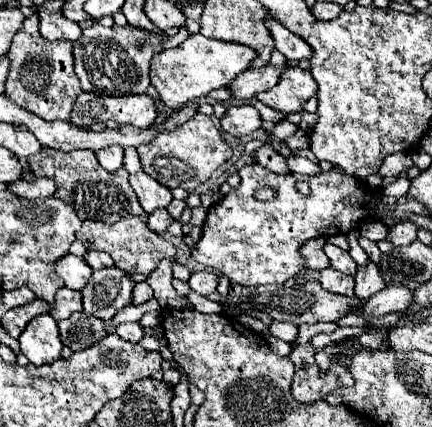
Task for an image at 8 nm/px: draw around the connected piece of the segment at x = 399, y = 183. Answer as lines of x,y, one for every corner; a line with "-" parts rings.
398,177
394,179
388,187
384,187
384,197
388,203
396,203
398,197
406,195
408,193
408,187
410,187
410,179
408,177

